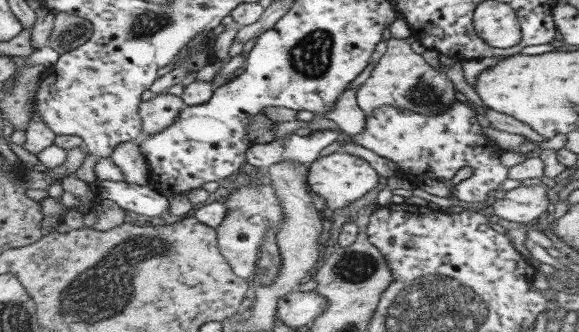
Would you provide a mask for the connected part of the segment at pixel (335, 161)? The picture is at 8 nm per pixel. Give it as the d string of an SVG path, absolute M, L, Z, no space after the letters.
M337 150L326 157L321 157L308 168L308 185L312 189L312 193L316 196L323 197L325 204L323 212L330 214L332 211L344 206L352 204L355 200L366 196L368 192L374 190L380 184L380 174L372 168L370 162L366 162L360 156L352 156L352 154L342 153Z

